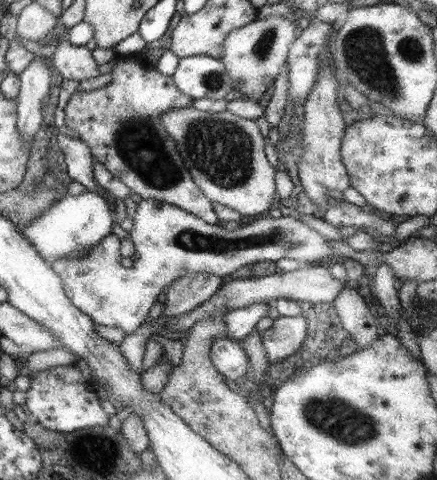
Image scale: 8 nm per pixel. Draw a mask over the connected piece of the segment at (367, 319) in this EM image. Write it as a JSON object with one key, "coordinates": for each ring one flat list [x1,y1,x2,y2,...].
{"coordinates":[[345,285,342,290,338,290,331,304,338,316,340,328,352,336,352,340,358,346,357,350,372,344,381,333,376,332,374,317,351,285]]}

